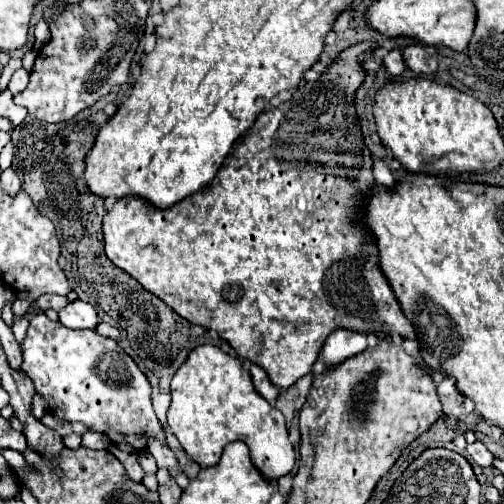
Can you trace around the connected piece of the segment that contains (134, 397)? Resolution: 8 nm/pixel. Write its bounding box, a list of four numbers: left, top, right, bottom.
[21,314,165,450]

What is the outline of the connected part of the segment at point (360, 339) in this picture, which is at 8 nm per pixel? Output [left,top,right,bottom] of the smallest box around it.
[323,330,367,368]

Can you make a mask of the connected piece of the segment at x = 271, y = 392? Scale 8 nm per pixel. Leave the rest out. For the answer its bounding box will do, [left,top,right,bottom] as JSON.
[249,364,279,404]

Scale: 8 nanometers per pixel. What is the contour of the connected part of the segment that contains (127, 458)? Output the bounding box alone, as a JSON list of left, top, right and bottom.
[107,444,145,482]

